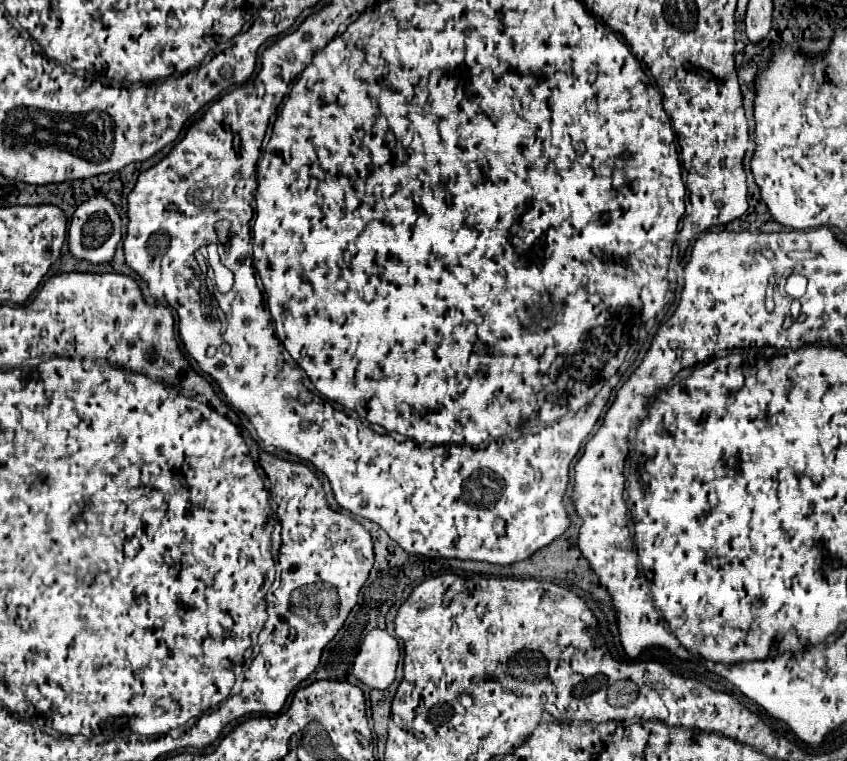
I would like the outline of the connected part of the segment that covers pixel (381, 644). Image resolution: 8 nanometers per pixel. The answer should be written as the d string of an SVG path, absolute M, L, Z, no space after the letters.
M381 628L371 630L353 662L353 674L369 688L387 688L395 680L399 662L397 640Z

